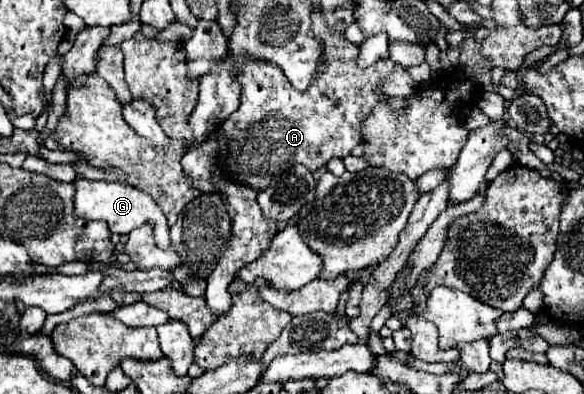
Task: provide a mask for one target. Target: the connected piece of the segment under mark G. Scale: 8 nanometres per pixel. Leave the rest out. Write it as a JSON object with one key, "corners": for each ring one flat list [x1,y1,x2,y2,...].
{"corners":[[82,176,74,178,74,186,76,186,76,194,74,194,74,216,76,218,84,218,84,220,106,220,110,226,110,232,114,234,130,234,134,228,152,222,154,224,154,232,162,232,162,238,158,238,158,244,166,244,166,234,170,232,170,226,166,222,164,212,160,210,160,206,156,204,156,200,148,194,144,194,142,190,128,186,128,184,120,184,120,182,106,182,106,180,86,180]]}

